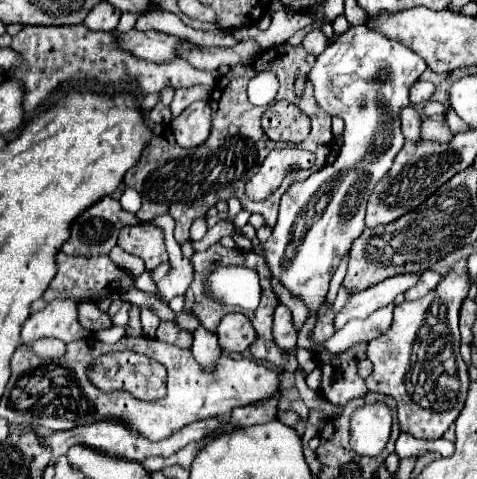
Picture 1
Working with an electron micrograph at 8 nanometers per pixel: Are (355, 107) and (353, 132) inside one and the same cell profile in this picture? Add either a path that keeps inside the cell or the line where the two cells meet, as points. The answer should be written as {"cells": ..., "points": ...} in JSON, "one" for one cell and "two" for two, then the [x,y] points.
{"cells":"one","points":[[357,120]]}

